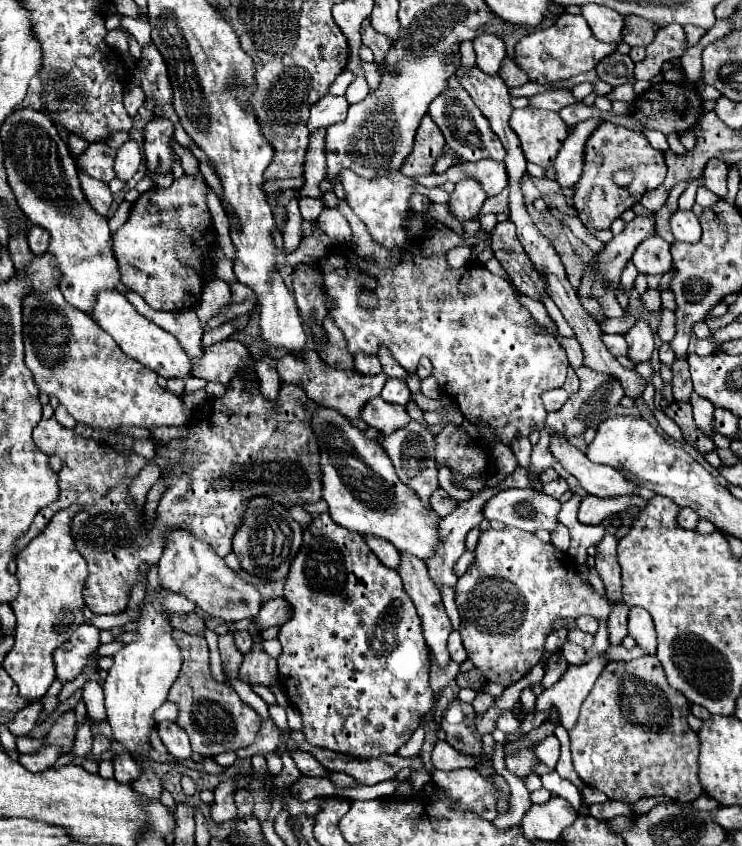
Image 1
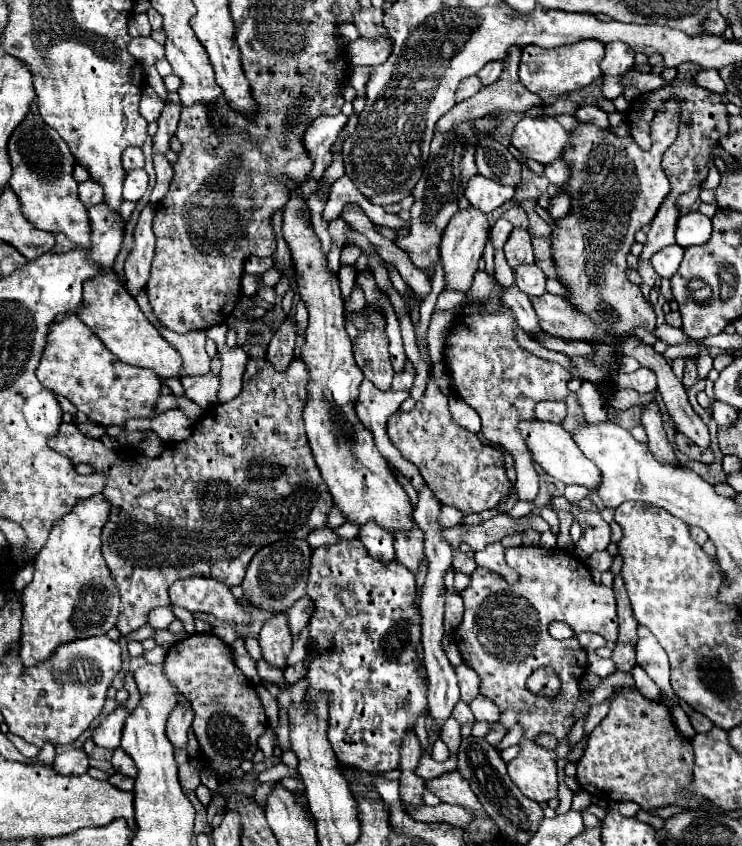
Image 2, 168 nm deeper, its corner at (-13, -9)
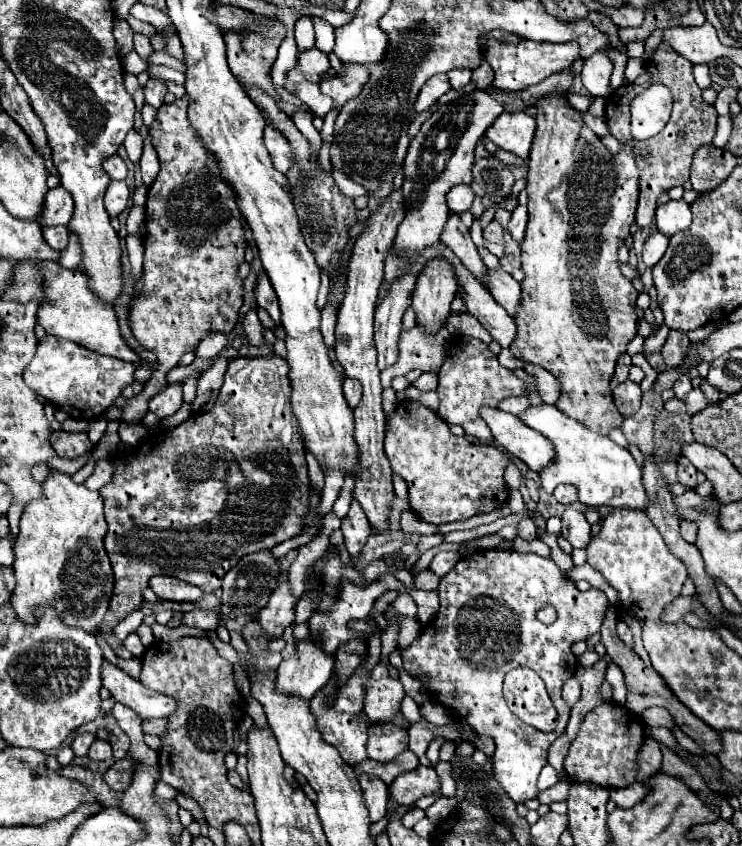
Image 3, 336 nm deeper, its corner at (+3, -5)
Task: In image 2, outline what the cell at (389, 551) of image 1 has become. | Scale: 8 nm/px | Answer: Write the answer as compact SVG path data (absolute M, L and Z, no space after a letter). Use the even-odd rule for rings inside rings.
M364 523L360 527L358 539L364 543L368 555L376 561L394 561L394 535L390 531L384 531L378 523Z

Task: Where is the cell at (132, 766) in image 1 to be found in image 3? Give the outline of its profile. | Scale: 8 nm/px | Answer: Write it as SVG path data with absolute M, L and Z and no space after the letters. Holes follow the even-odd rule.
M96 739L88 751L90 761L110 761L112 759L112 747L108 741Z

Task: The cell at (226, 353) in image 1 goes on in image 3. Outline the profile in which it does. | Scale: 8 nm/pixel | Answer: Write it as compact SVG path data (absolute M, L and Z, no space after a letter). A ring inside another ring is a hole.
M170 383L166 385L158 395L150 399L150 411L154 411L158 417L170 417L182 407L182 385Z

